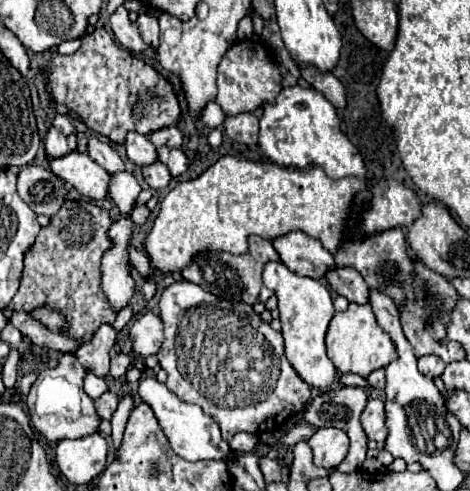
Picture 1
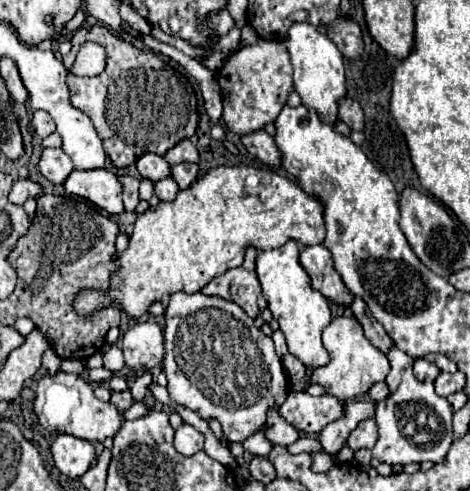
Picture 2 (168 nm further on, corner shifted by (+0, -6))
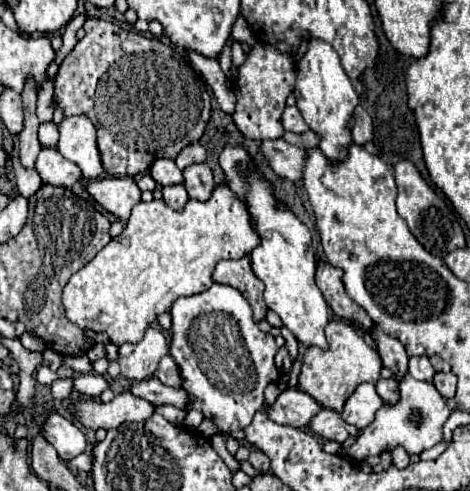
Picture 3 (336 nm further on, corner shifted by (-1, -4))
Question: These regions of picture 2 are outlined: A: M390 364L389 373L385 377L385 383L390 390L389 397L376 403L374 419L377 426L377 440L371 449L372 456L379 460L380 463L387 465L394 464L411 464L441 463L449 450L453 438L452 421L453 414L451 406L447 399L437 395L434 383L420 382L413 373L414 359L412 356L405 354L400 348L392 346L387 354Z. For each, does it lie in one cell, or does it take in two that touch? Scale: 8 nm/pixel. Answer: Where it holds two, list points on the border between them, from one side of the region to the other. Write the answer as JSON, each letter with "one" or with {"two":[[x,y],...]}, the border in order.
{"A":"one"}

